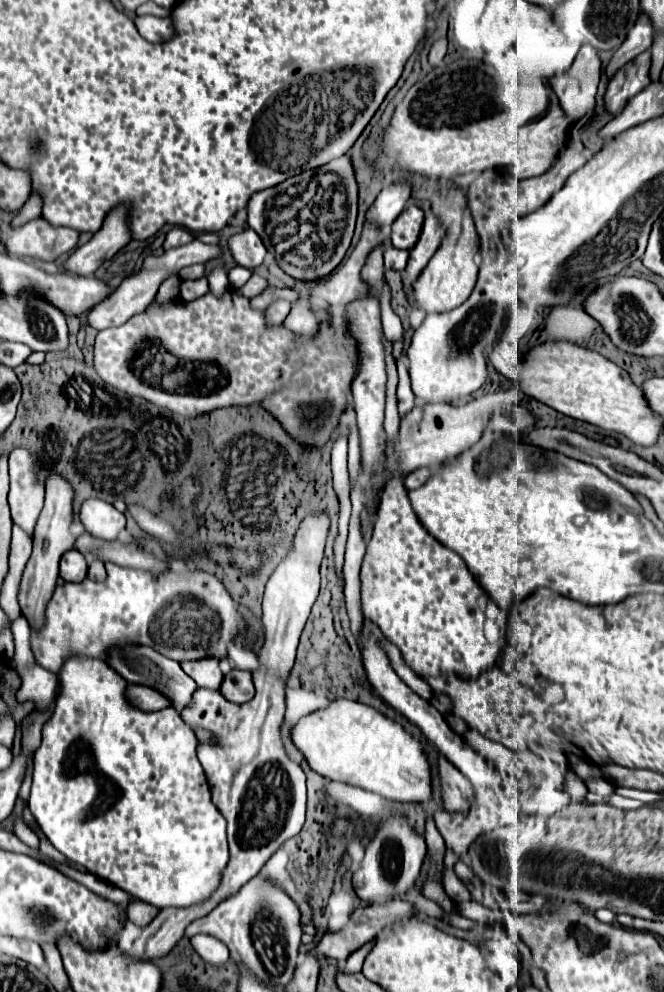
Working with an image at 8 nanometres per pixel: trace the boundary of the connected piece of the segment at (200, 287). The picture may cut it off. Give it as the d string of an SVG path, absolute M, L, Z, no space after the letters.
M206 277L196 279L196 281L180 281L180 299L192 301L192 299L202 297L204 293L208 293L208 281L206 281Z

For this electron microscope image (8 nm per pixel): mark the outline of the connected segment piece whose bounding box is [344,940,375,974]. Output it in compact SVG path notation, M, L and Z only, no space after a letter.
M372 940L365 945L363 945L360 949L353 952L347 959L344 971L348 974L354 974L361 972L362 965L366 955L374 946L375 940Z

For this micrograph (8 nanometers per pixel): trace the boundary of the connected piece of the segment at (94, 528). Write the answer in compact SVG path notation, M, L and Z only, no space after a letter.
M86 499L80 509L80 521L94 537L114 541L126 527L126 517L112 503L100 499Z

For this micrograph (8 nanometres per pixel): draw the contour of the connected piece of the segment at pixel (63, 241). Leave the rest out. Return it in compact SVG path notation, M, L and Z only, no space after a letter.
M32 219L26 225L2 225L4 247L8 253L28 255L42 261L54 261L62 253L76 247L78 231L68 227L54 227L46 219Z

